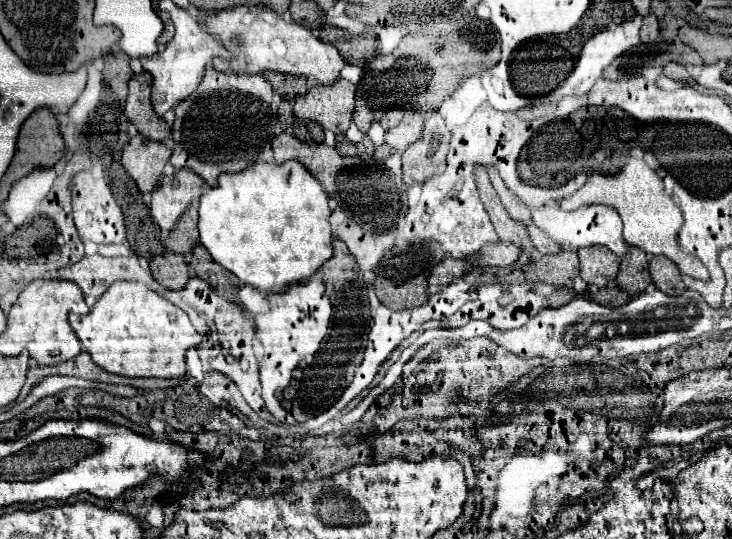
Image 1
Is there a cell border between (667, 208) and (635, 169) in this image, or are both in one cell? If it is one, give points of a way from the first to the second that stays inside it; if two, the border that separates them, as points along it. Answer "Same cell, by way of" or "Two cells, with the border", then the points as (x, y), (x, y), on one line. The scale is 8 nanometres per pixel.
Same cell, by way of (655, 188)

